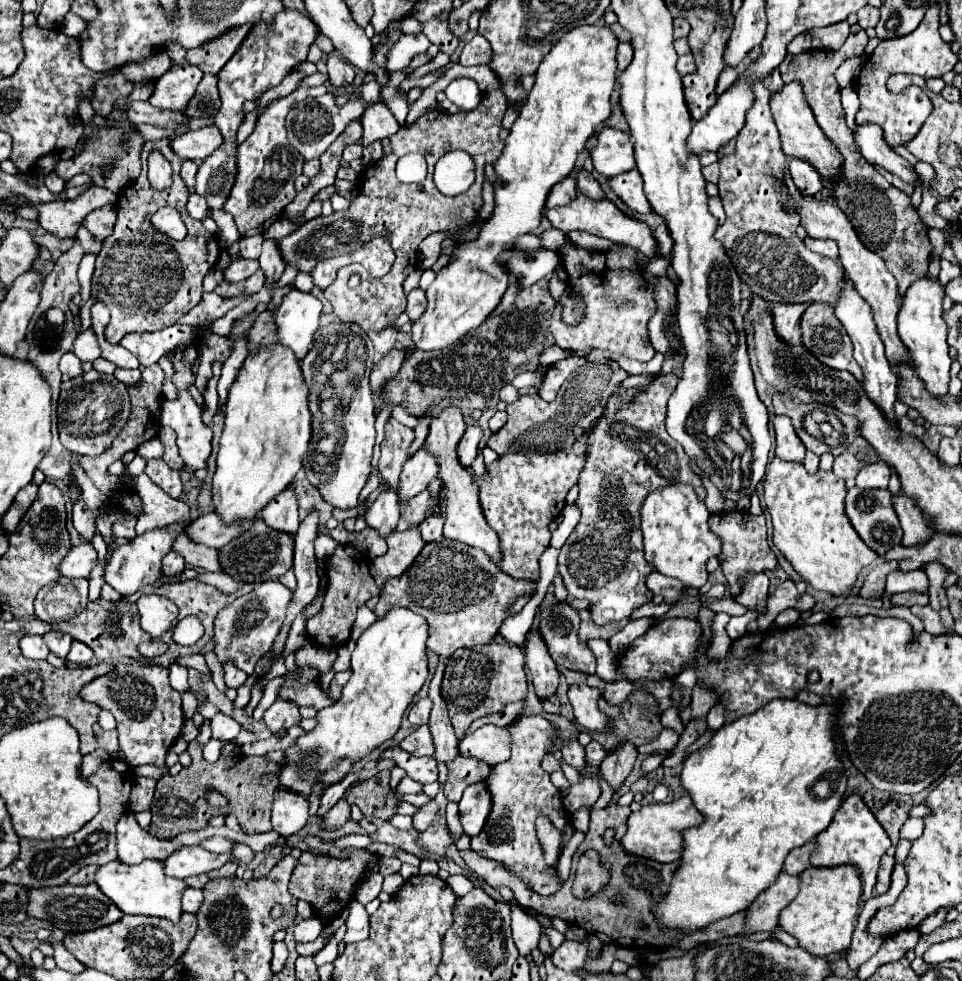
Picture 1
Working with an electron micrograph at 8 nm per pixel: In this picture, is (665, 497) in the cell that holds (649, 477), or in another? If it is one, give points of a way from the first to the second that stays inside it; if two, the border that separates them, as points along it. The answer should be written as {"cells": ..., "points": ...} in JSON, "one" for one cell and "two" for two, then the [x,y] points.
{"cells":"two","points":[[645,558],[641,529],[641,507],[644,505],[649,493],[669,485],[685,484],[692,487],[698,498],[704,501]]}

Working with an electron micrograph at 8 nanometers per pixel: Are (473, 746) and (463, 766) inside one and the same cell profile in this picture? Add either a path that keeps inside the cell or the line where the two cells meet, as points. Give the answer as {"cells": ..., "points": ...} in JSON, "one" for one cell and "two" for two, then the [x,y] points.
{"cells":"two","points":[[459,753],[462,756],[474,758],[476,760],[485,762],[486,764],[489,764],[491,767]]}

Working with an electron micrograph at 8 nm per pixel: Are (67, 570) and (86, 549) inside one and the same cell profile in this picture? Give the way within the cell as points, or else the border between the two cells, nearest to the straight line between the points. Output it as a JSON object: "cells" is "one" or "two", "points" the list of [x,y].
{"cells":"one","points":[[82,564]]}

